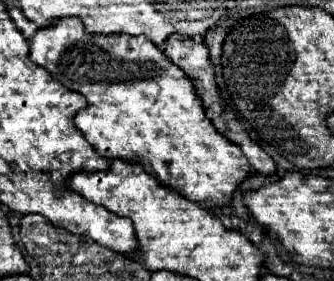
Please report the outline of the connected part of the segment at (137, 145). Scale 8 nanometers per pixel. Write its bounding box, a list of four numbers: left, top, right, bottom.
[30,16,250,206]

